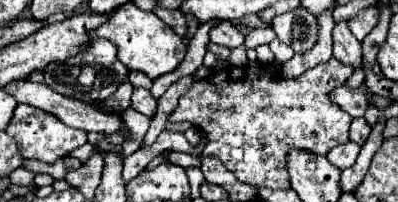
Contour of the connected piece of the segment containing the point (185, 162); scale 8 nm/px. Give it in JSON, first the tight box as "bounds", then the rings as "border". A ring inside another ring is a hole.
{"bounds":[168,151,200,167],"border":[[[172,151],[168,155],[168,161],[174,163],[174,165],[180,165],[180,167],[192,167],[192,165],[200,165],[200,159],[196,155],[188,155],[188,153],[176,153]]]}

